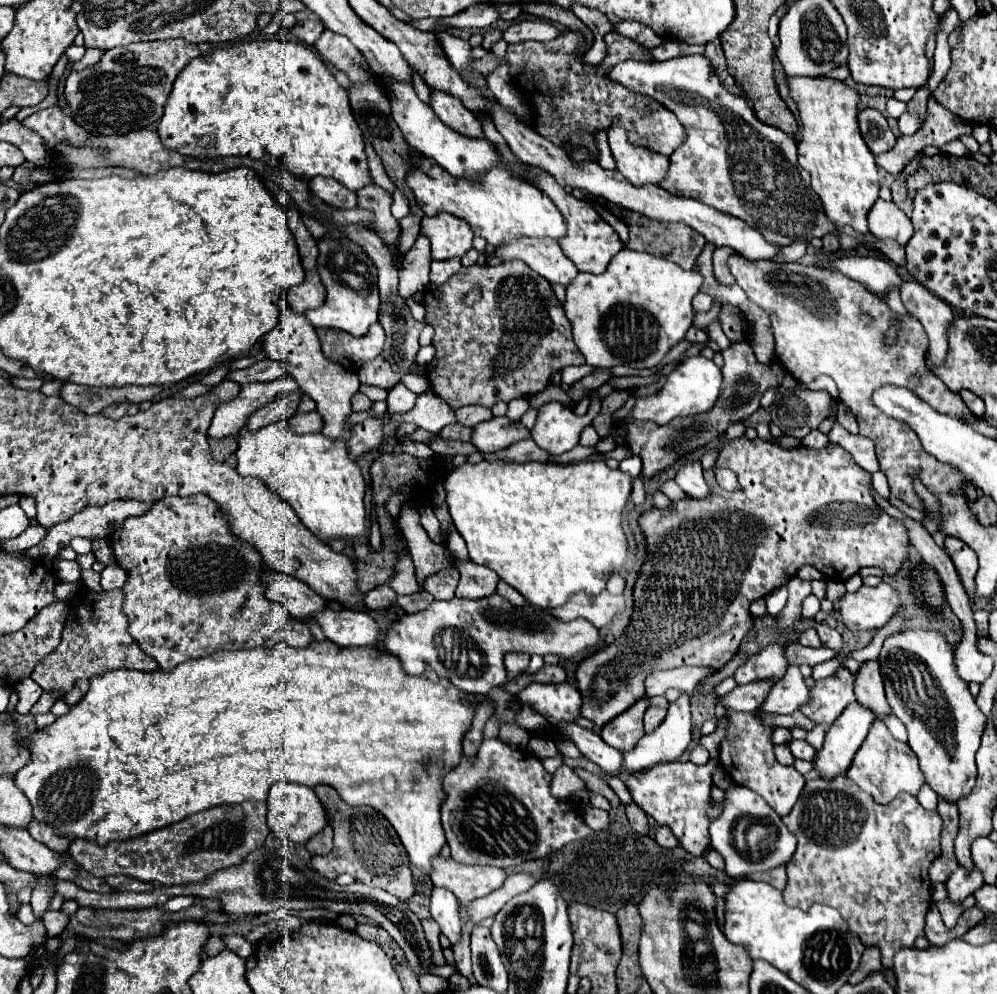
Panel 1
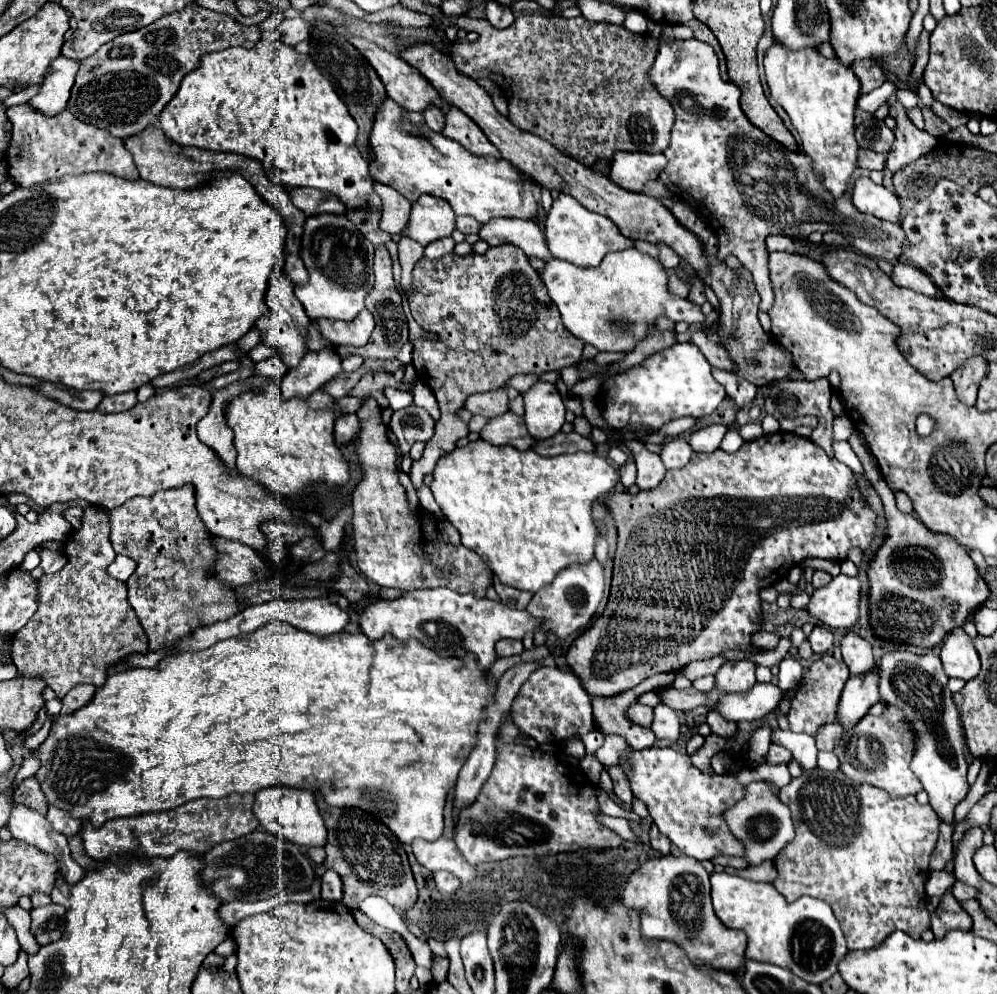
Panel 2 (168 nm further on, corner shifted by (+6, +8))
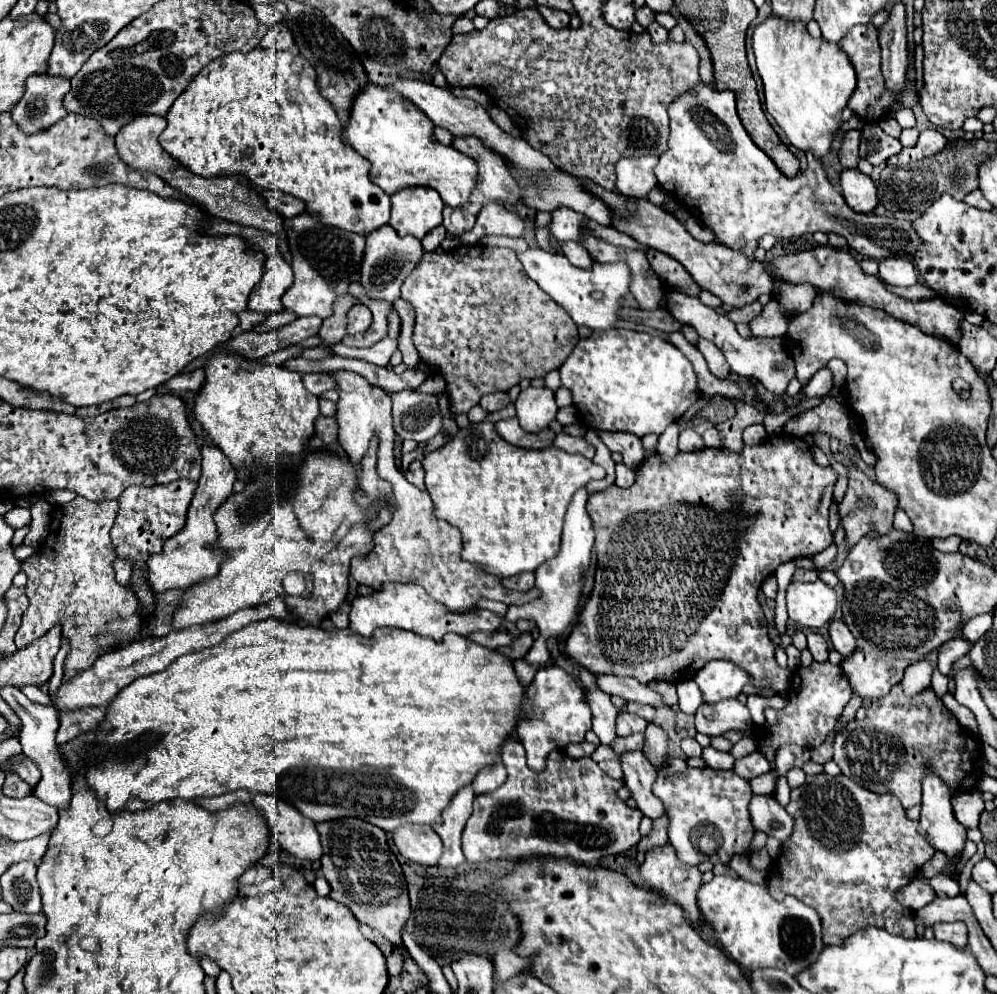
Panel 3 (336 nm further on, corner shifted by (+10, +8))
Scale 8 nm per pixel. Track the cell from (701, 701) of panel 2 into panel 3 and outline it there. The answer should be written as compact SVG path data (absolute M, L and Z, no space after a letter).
M599 676L597 678L599 690L609 692L611 696L621 696L631 702L639 704L649 704L649 706L663 706L661 694L653 692L647 684L641 684L633 678L617 678L617 676Z

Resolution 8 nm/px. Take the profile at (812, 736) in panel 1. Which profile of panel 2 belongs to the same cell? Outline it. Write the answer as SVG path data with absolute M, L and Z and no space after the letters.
M773 730L771 742L789 748L789 752L793 752L793 760L797 760L803 770L817 768L817 746L813 736L797 734L791 730Z

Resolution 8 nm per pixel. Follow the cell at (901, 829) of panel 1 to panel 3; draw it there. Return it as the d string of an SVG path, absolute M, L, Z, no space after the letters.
M817 774L807 776L803 786L791 790L791 802L785 810L793 816L795 826L791 836L781 846L781 856L771 864L767 880L769 892L777 900L791 894L815 908L821 916L825 944L843 944L845 938L867 926L877 926L903 938L917 938L915 914L901 906L895 896L905 884L915 880L921 866L933 856L935 850L917 832L919 820L907 818L897 796L869 792L843 774Z

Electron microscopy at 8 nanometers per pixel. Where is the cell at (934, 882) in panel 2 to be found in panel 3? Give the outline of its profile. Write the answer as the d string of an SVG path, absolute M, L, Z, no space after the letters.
M917 878L917 880L909 882L897 896L897 900L901 900L901 904L905 904L905 908L913 908L913 910L927 906L929 902L933 902L933 898L935 898L935 892L929 886L929 880L925 880L925 878Z

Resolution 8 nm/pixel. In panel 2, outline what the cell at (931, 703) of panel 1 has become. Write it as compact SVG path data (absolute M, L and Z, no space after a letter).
M887 652L879 660L879 668L881 700L885 704L899 706L915 730L917 750L911 760L911 770L929 794L929 804L937 812L939 820L953 824L953 810L967 796L969 784L967 762L963 758L963 726L953 696L947 688L947 676L941 660L939 656L901 656L899 652Z

